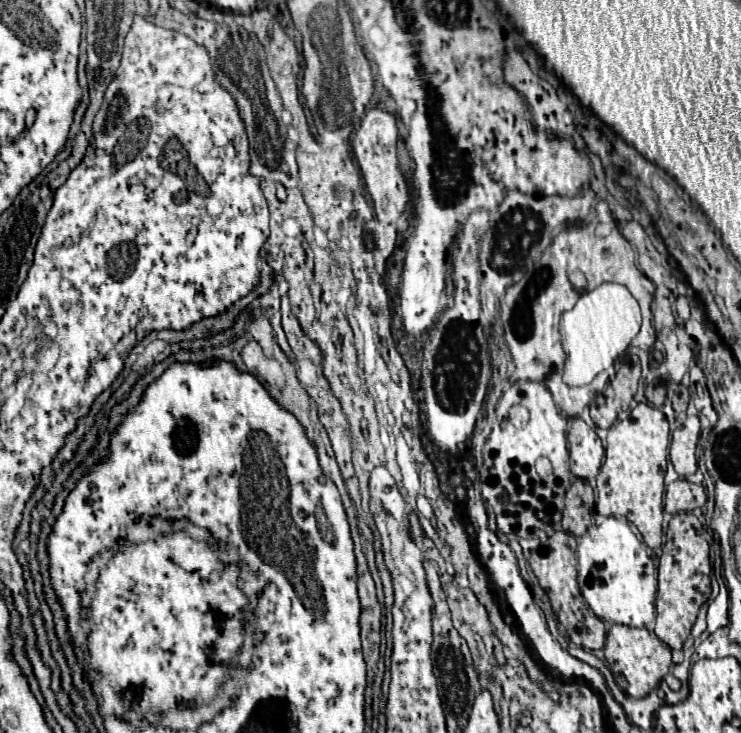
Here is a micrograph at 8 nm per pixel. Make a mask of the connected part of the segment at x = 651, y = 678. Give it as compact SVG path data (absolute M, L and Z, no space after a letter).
M622 624L610 626L604 646L604 658L610 670L616 674L618 686L632 698L642 698L650 690L654 690L672 666L672 652L660 638L656 638L646 628L630 628Z

